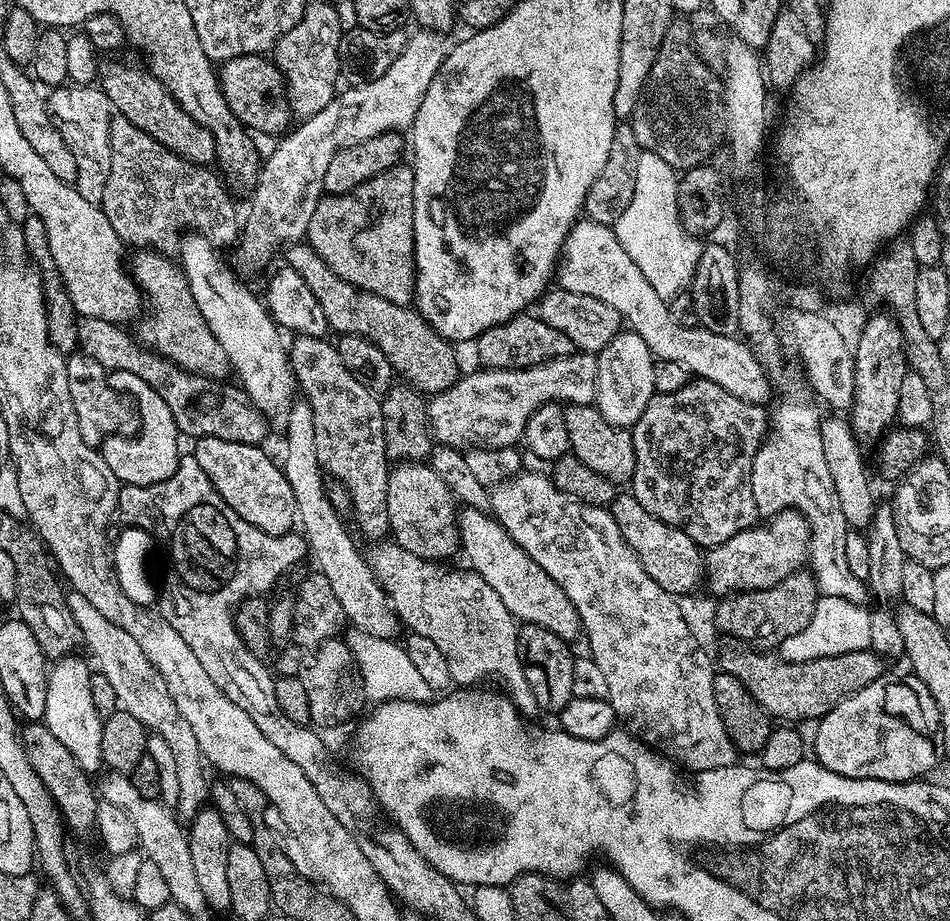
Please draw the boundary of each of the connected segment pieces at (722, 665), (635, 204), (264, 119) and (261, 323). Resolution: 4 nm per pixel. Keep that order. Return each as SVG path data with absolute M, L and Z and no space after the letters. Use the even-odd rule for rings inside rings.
M728 638L723 642L725 644L720 648L720 660L718 656L719 671L738 678L742 686L746 686L746 690L750 690L752 697L764 707L765 712L780 722L819 721L821 716L834 710L838 702L870 686L870 682L886 672L883 656L867 648L854 650L850 654L814 658L810 662L790 662L767 651L757 650L743 640Z
M643 151L638 158L634 198L614 225L622 250L634 258L638 270L646 274L646 282L658 290L665 302L672 302L683 288L685 291L691 285L702 247L701 241L696 241L699 239L688 231L680 215L679 185L677 169L662 162L658 154Z
M264 54L230 58L219 65L218 75L226 106L230 106L245 128L256 134L265 132L268 136L276 137L289 131L294 117L292 107L288 105L288 86L284 83L284 76L278 70L275 59Z
M192 234L189 237L188 241L185 239L179 245L178 253L180 252L180 256L178 255L178 260L183 267L184 277L188 280L190 294L194 294L194 302L198 302L198 310L202 310L202 316L206 318L206 324L210 326L214 338L218 338L218 342L222 342L222 348L226 350L229 365L234 369L234 372L240 375L240 380L238 379L239 387L244 389L246 395L252 400L252 404L258 406L258 410L262 410L262 414L267 418L273 429L283 430L288 427L288 415L297 399L298 385L296 376L292 373L290 352L286 347L286 340L284 344L283 338L280 337L282 329L273 320L265 301L261 297L259 300L239 280L241 277L234 271L233 265L229 261L228 265L216 253L219 252L217 245L210 243L205 236L199 234Z

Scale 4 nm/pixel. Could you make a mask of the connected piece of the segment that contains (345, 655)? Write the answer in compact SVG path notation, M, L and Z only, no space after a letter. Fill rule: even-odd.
M333 638L319 644L311 656L312 661L309 662L308 669L299 673L310 701L311 723L317 729L325 730L324 728L336 728L347 720L355 721L361 715L360 707L366 704L366 697L362 674L358 670L358 662L354 662L354 654L348 643L343 639Z

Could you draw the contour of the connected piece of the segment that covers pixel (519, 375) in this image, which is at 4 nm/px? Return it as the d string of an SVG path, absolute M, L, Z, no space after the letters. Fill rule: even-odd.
M574 351L569 356L559 356L553 360L548 360L544 364L538 366L530 366L529 368L484 368L480 372L472 372L461 375L454 386L450 386L446 390L435 393L428 400L428 426L429 429L440 444L449 444L451 448L459 448L467 450L470 448L510 448L519 445L524 439L524 431L526 430L526 422L530 422L530 414L534 414L534 410L538 410L544 404L555 404L563 402L569 404L590 404L595 401L596 391L598 390L598 362L596 356L590 352Z

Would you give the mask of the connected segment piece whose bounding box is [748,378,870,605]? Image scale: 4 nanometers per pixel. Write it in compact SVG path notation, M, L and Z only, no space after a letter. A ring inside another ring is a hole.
M803 379L784 380L778 384L778 390L782 394L780 401L770 408L770 431L756 451L752 473L748 476L754 506L764 518L777 516L787 508L804 515L812 531L807 567L816 580L817 588L823 595L867 605L869 587L865 581L854 576L846 562L846 536L850 525L846 522L846 514L842 514L842 505L834 490L834 478L830 478L830 470L826 467L820 433L822 412L816 409L817 401Z

